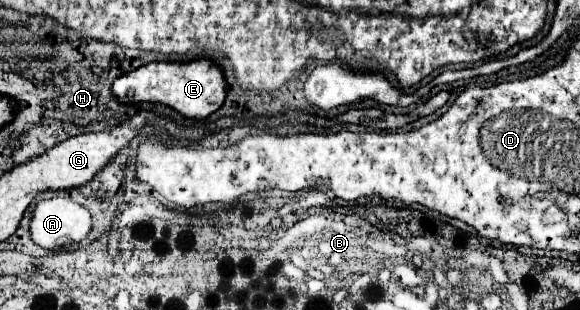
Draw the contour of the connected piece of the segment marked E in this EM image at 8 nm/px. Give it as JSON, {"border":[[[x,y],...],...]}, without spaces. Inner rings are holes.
{"border":[[[190,61],[190,63],[148,63],[130,73],[120,75],[112,83],[112,95],[120,103],[160,103],[172,107],[182,117],[188,119],[206,119],[212,115],[226,97],[226,81],[222,71],[206,61]]]}

